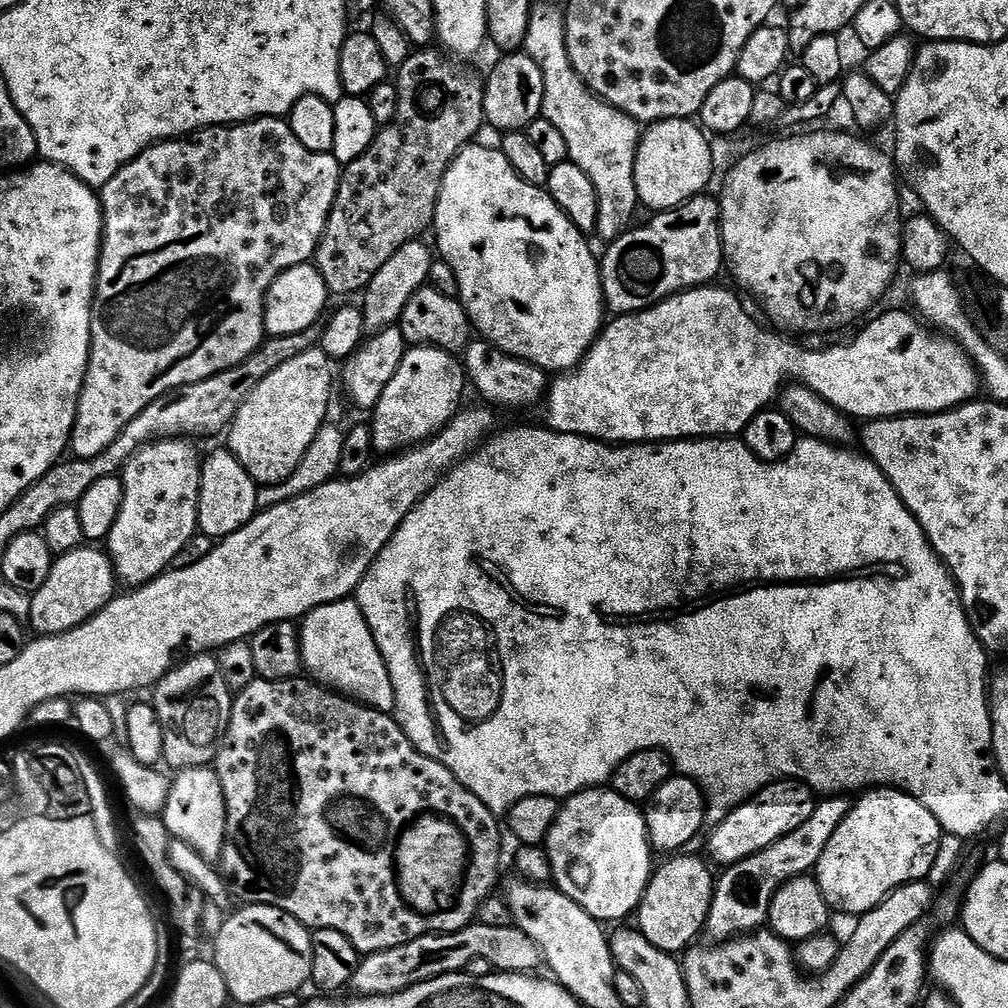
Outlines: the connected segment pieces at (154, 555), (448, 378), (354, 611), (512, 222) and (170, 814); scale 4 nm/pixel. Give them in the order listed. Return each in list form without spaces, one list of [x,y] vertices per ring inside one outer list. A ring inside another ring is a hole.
[[[188,438],[157,440],[155,444],[147,444],[145,448],[140,449],[139,454],[124,465],[124,497],[118,518],[108,535],[106,551],[112,567],[116,569],[119,583],[128,584],[124,586],[129,589],[148,584],[169,571],[173,567],[175,556],[198,532],[196,519],[200,501],[202,452],[192,444],[195,443]]]
[[[412,346],[405,351],[394,378],[390,378],[390,386],[382,390],[382,398],[371,413],[370,444],[375,451],[377,448],[380,452],[386,452],[382,454],[396,454],[401,450],[411,449],[431,440],[437,432],[452,423],[461,407],[460,395],[464,392],[464,372],[456,360],[459,359],[453,353],[444,352],[441,348]]]
[[[349,598],[326,606],[318,606],[303,617],[299,629],[300,653],[304,659],[303,667],[315,683],[341,696],[347,696],[349,700],[354,700],[357,704],[366,704],[378,712],[391,713],[395,709],[396,691],[390,682],[388,667],[374,642],[374,636],[362,610],[356,605],[355,599]]]
[[[476,147],[463,148],[456,155],[456,159],[453,160],[452,165],[448,167],[444,175],[444,181],[440,187],[440,197],[436,199],[434,232],[436,228],[437,249],[435,248],[435,251],[438,256],[438,251],[440,251],[441,258],[448,263],[448,268],[452,271],[453,278],[456,279],[456,288],[460,291],[458,299],[461,308],[464,309],[464,313],[468,316],[469,325],[475,331],[477,328],[497,348],[493,348],[497,353],[513,360],[522,360],[544,374],[547,374],[547,372],[567,374],[584,361],[584,355],[592,349],[592,345],[595,344],[597,336],[602,331],[602,325],[605,323],[604,312],[606,313],[606,305],[602,299],[600,266],[597,257],[592,257],[592,252],[588,249],[587,242],[584,241],[587,239],[564,216],[563,210],[556,207],[555,203],[549,200],[547,195],[542,194],[540,188],[531,188],[519,180],[513,168],[510,167],[504,152],[491,152],[488,148]]]
[[[211,767],[185,768],[171,781],[169,800],[162,813],[162,819],[173,840],[188,843],[201,858],[219,861],[224,853],[226,838],[226,798],[222,794],[222,782]]]

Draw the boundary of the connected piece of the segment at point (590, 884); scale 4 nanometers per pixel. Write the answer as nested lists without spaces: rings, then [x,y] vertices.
[[[611,787],[588,788],[563,801],[562,807],[557,811],[556,821],[548,831],[546,851],[555,887],[559,888],[562,894],[569,896],[582,910],[586,910],[586,914],[601,922],[627,921],[624,919],[639,909],[652,880],[654,849],[648,834],[648,821],[642,808],[640,812],[640,808],[639,803],[622,798],[617,792],[613,792]]]

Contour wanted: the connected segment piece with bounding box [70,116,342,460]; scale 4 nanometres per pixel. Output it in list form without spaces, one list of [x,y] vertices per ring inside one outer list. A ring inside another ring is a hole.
[[[265,116],[243,124],[221,126],[201,130],[187,138],[166,140],[151,148],[127,164],[110,182],[99,189],[100,206],[104,210],[104,235],[100,246],[100,266],[96,273],[96,295],[92,301],[92,355],[88,357],[88,375],[80,389],[80,402],[76,405],[76,425],[72,427],[70,452],[75,459],[89,460],[114,438],[146,406],[167,397],[188,384],[197,384],[227,368],[241,364],[266,339],[264,331],[264,301],[270,286],[286,269],[309,263],[315,257],[316,245],[328,225],[328,216],[340,189],[342,165],[327,152],[310,152],[294,138],[287,119]]]

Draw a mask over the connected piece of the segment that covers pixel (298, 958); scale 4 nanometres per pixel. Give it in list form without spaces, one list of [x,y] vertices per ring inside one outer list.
[[[250,904],[241,907],[241,912],[236,912],[220,928],[216,936],[216,956],[214,963],[222,974],[228,987],[229,997],[240,1004],[255,1006],[258,1002],[290,996],[299,993],[300,987],[306,985],[312,978],[312,938],[313,933],[304,925],[299,924],[290,914],[278,910],[274,906],[265,904]]]

